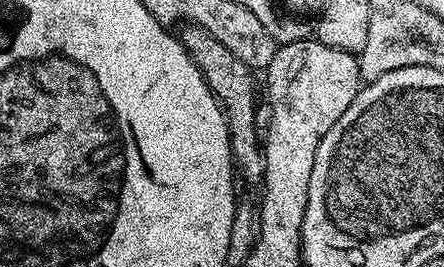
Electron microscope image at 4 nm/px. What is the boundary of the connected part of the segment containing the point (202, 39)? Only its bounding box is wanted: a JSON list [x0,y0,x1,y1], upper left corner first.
[180,23,264,184]

